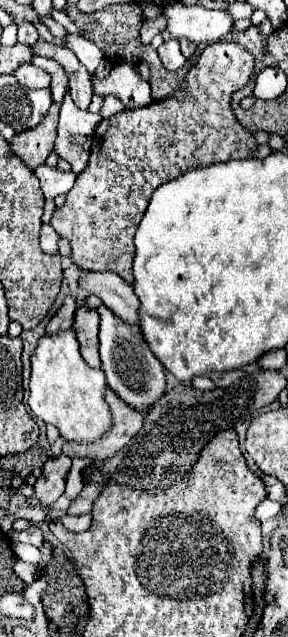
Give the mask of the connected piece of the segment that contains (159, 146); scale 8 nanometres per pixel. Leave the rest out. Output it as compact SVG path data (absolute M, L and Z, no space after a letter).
M220 40L220 42L214 42L210 44L202 54L200 54L200 60L196 62L196 66L192 66L192 70L186 74L186 80L184 80L184 86L182 90L178 90L174 96L166 98L166 100L158 100L158 102L152 102L150 106L144 106L144 108L136 108L136 110L122 110L110 118L104 118L96 132L94 132L94 142L92 142L92 150L90 150L90 162L86 166L86 170L82 174L78 174L72 190L66 194L66 202L62 208L56 208L54 210L54 216L50 220L52 228L60 234L60 238L66 238L70 242L70 258L82 268L82 270L110 270L110 272L116 272L120 278L124 278L128 284L132 284L132 258L134 258L134 232L140 224L140 218L148 206L148 200L152 196L152 192L164 184L164 182L170 182L182 174L186 174L188 170L194 170L194 168L200 168L200 166L210 166L210 164L218 164L218 162L224 162L224 160L234 160L234 158L254 158L254 152L258 148L256 144L256 138L252 132L248 132L232 114L230 110L230 98L232 98L232 92L244 88L248 82L250 82L250 76L254 72L254 56L246 50L242 50L240 44L236 42L226 42L226 40Z

